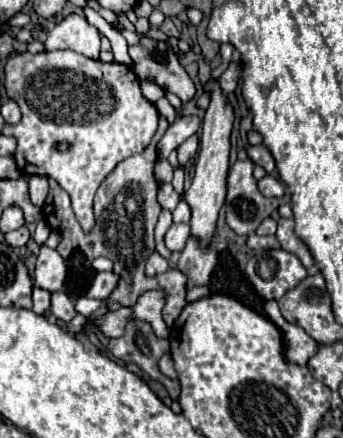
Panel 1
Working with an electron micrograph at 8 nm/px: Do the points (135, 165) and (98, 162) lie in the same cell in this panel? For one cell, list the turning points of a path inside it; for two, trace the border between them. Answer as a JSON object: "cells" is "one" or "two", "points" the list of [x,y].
{"cells":"two","points":[[94,202],[99,185],[115,168],[115,165],[118,165],[119,161],[131,155],[142,153],[157,132]]}

